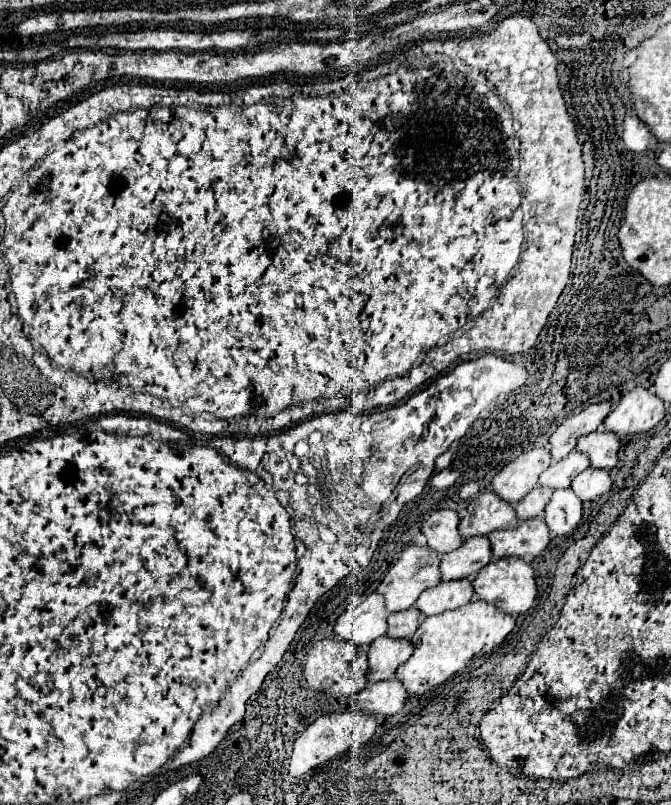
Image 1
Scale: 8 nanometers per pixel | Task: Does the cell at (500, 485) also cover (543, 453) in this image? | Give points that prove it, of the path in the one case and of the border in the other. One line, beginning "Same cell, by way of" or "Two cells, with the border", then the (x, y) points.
Same cell, by way of (499, 484)

